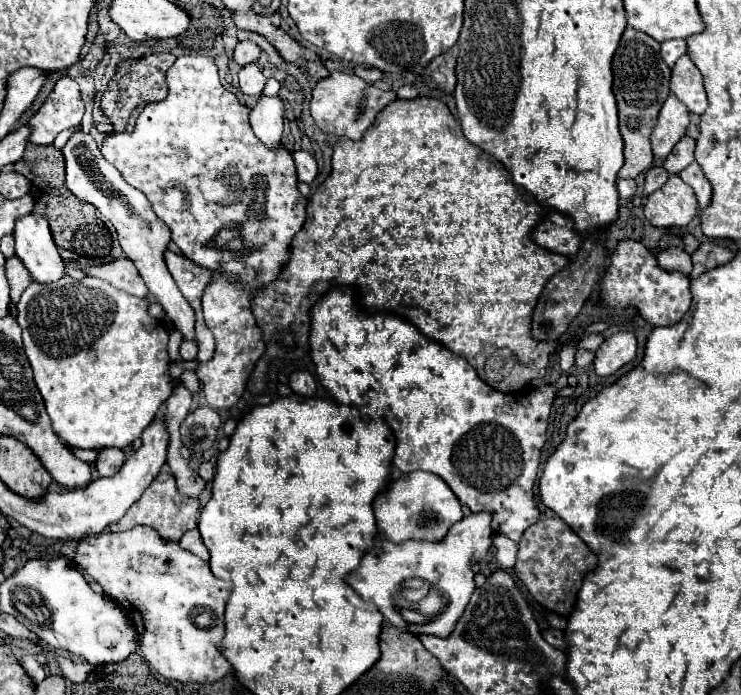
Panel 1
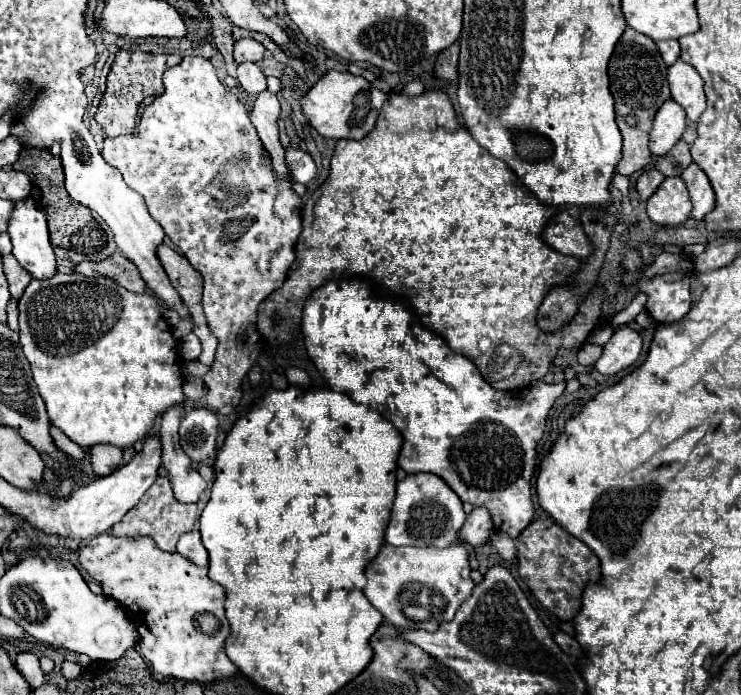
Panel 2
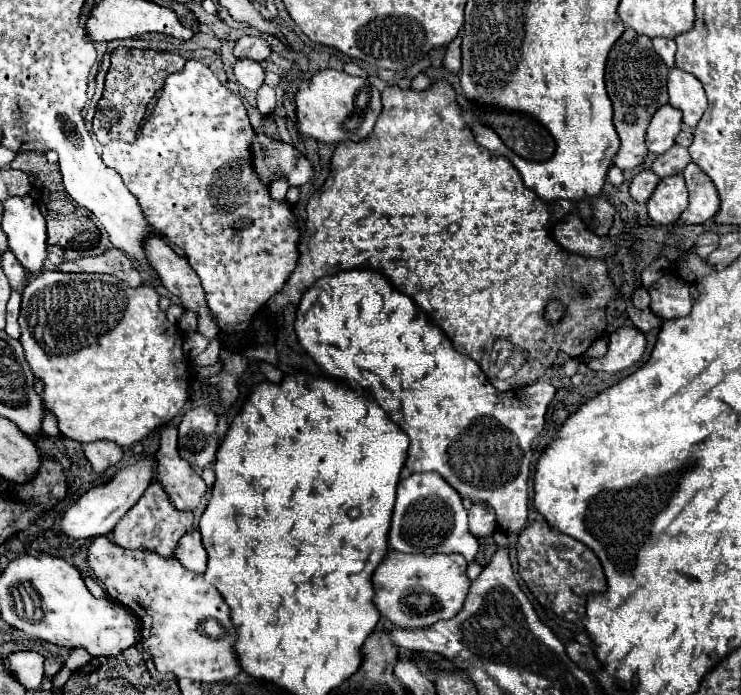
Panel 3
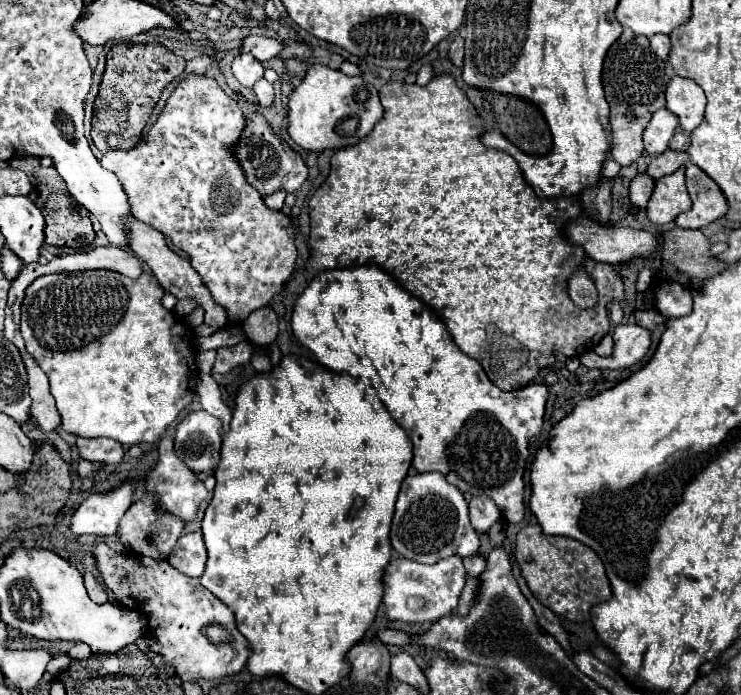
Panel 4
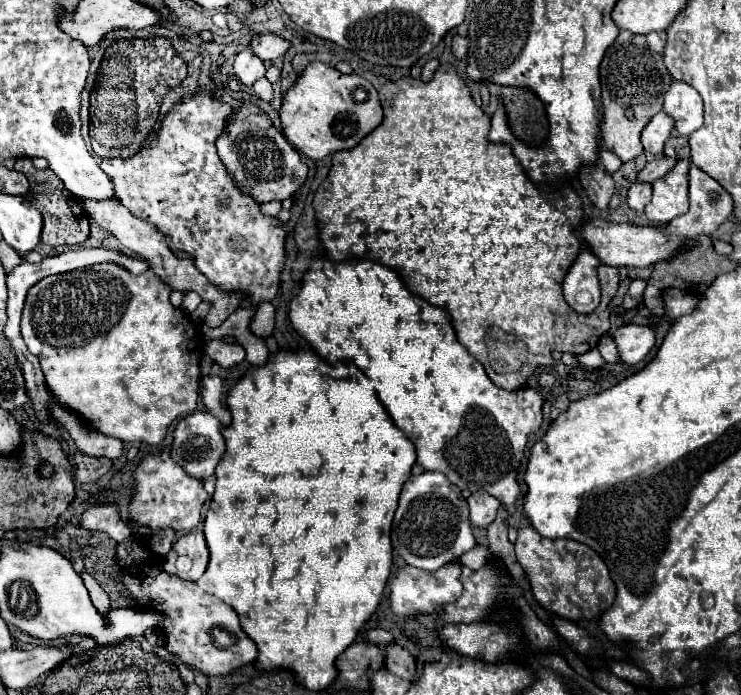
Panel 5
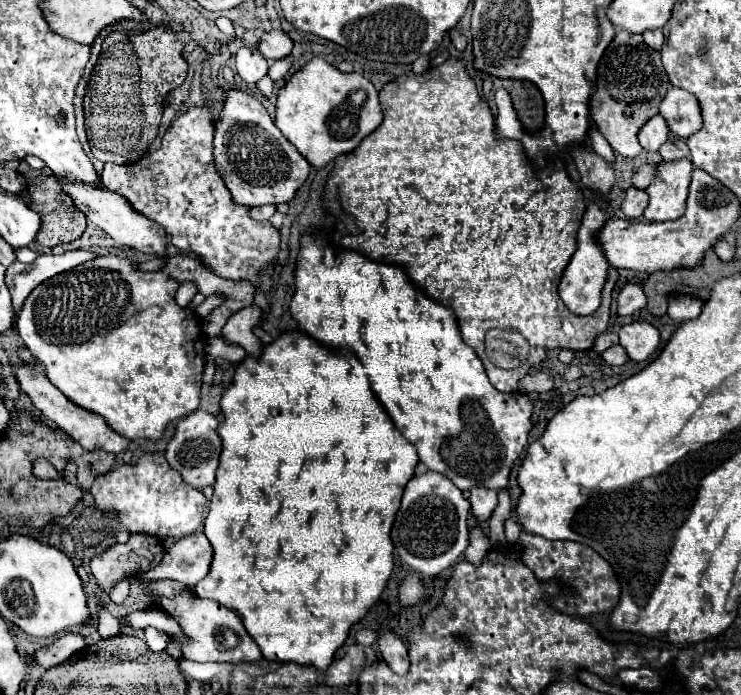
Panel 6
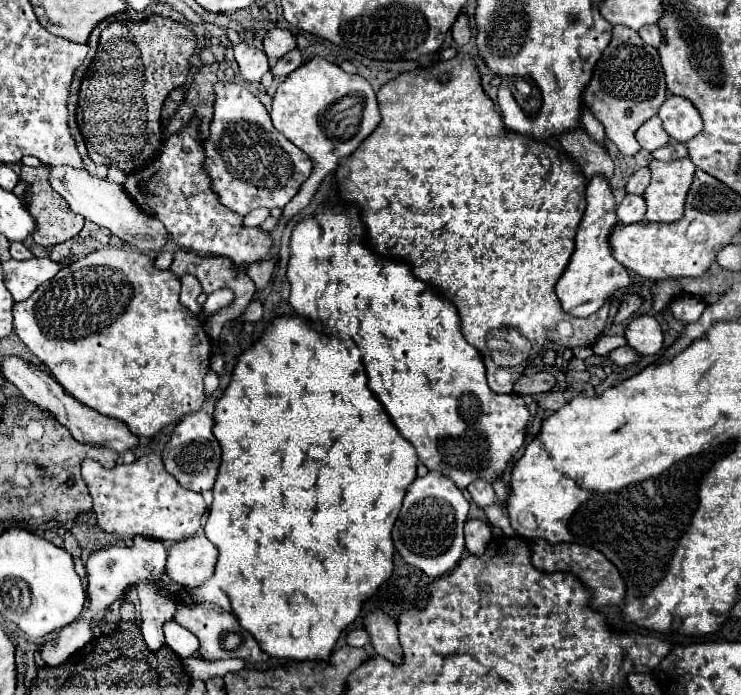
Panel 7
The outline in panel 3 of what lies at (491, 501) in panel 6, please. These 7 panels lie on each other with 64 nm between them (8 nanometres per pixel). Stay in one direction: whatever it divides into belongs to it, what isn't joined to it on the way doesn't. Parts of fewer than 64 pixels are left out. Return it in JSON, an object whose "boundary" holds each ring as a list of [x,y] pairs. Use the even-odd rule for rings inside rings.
{"boundary":[[[472,504],[468,510],[468,528],[476,538],[490,536],[496,530],[496,518],[488,504]]]}

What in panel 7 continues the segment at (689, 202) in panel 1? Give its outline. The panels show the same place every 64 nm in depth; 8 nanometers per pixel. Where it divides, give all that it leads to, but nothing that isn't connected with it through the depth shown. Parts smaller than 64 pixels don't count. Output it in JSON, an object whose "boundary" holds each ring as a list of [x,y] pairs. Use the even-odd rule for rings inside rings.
{"boundary":[[[690,158],[660,162],[654,160],[650,166],[652,182],[648,184],[644,198],[648,202],[648,222],[676,222],[682,218],[686,192],[692,184],[696,166]]]}

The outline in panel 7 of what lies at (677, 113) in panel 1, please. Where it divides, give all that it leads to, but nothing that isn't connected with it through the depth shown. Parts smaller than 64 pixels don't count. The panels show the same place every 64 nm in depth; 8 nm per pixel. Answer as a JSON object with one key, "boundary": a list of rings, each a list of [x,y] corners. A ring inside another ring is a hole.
{"boundary":[[[652,116],[646,124],[642,124],[642,128],[636,132],[636,140],[638,144],[648,150],[654,152],[656,148],[662,148],[670,142],[670,136],[664,132],[662,128],[662,120],[658,116]]]}

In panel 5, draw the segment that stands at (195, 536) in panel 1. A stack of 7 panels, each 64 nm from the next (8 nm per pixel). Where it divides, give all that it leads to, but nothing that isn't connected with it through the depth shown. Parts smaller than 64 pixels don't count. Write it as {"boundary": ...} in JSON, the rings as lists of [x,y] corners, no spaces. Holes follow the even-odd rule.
{"boundary":[[[192,530],[180,536],[168,556],[160,560],[160,568],[184,580],[198,580],[208,566],[208,544],[202,530]]]}

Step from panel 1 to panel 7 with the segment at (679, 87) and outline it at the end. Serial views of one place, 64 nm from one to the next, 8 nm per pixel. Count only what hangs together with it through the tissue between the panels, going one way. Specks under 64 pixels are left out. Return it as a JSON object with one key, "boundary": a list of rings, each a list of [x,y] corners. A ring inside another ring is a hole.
{"boundary":[[[670,94],[658,110],[664,122],[664,130],[676,142],[688,142],[702,130],[702,118],[694,104],[684,96]]]}

